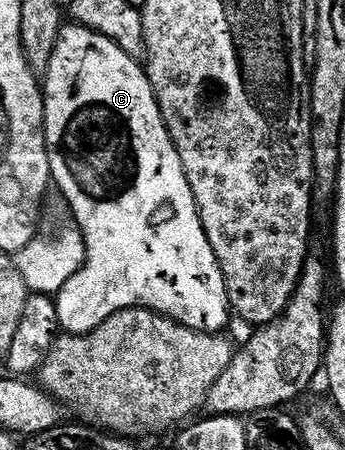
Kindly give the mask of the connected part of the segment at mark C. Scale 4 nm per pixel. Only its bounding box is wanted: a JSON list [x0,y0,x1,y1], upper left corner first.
[44,24,232,334]

